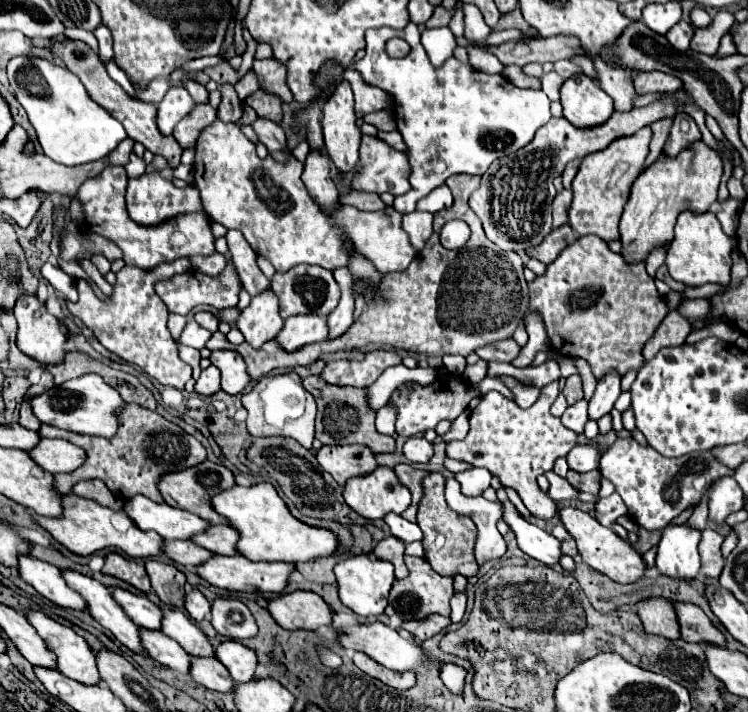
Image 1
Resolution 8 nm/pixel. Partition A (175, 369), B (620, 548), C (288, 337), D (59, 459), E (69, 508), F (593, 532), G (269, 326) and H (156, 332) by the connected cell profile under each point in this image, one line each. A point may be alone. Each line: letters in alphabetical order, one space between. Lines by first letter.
A H
B F
C
D
E
G

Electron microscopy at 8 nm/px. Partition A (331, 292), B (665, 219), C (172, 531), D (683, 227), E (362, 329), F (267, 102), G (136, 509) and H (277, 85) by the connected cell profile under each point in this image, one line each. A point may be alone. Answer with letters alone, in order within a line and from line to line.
A
B
C G
D
E
F
H

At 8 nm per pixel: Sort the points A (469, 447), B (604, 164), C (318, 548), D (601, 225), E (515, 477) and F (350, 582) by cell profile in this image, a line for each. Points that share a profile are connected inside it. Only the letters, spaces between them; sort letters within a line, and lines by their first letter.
A E
B D
C
F

